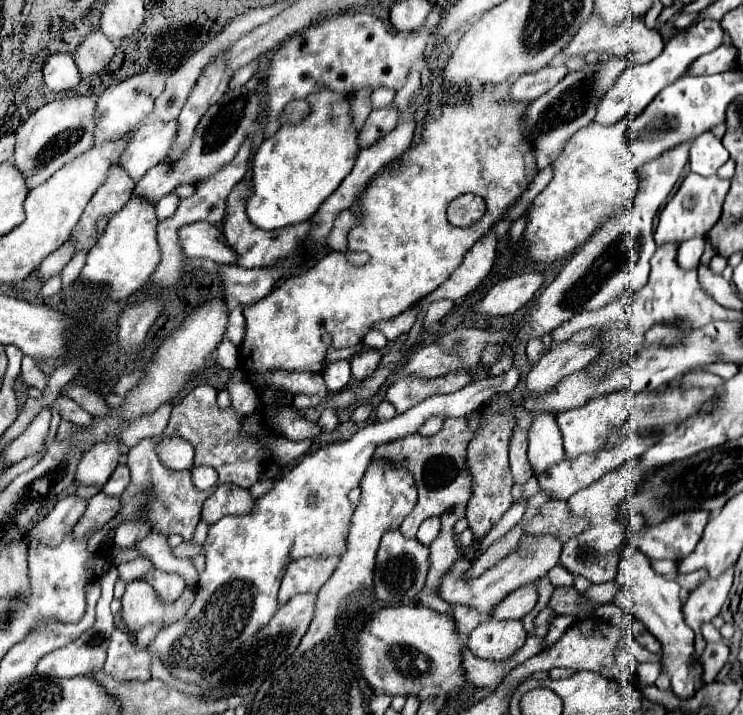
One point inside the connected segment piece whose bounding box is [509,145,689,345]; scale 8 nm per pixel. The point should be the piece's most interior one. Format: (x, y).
(616, 258)

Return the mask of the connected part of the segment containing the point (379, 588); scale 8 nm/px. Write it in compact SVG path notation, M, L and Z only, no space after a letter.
M389 531L387 535L383 535L381 547L377 551L377 567L375 567L377 599L387 605L415 601L425 585L427 571L429 571L429 547L421 545L417 539L403 537L399 531Z

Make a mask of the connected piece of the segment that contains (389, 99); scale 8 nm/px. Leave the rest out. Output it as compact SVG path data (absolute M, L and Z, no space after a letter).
M377 89L371 93L371 105L373 109L375 107L393 107L393 97L395 97L395 91L391 89Z

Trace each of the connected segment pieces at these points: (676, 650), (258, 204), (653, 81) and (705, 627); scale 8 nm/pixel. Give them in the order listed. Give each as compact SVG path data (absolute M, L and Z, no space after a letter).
M633 543L627 545L625 551L621 553L619 575L615 577L615 583L619 585L619 591L615 593L611 603L635 615L661 641L661 647L663 647L661 669L665 671L665 675L669 675L671 689L683 699L691 697L701 687L701 665L691 669L691 659L695 653L695 647L693 647L695 633L683 621L681 587L677 587L675 581L655 573L651 567L651 559L641 551L637 551Z
M323 89L309 95L307 101L311 115L299 125L281 125L277 135L265 139L253 157L253 193L245 211L259 229L307 221L351 173L359 155L359 133L351 123L351 97Z
M705 19L697 25L691 25L687 31L677 31L675 37L667 43L665 51L657 59L653 59L651 63L645 63L645 65L633 65L621 73L621 77L613 83L613 87L601 97L601 103L597 105L595 123L611 125L611 123L621 121L627 113L641 113L655 99L655 95L659 91L663 91L667 85L675 83L679 77L683 77L687 67L697 57L717 49L721 45L721 39L723 39L721 23L713 21L713 19Z
M710 622L702 625L701 633L706 642L724 642L720 631L716 629Z

